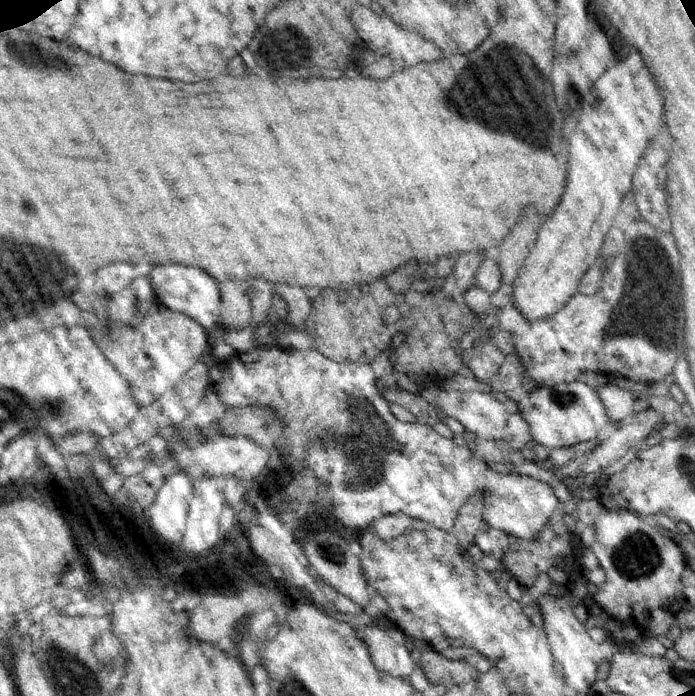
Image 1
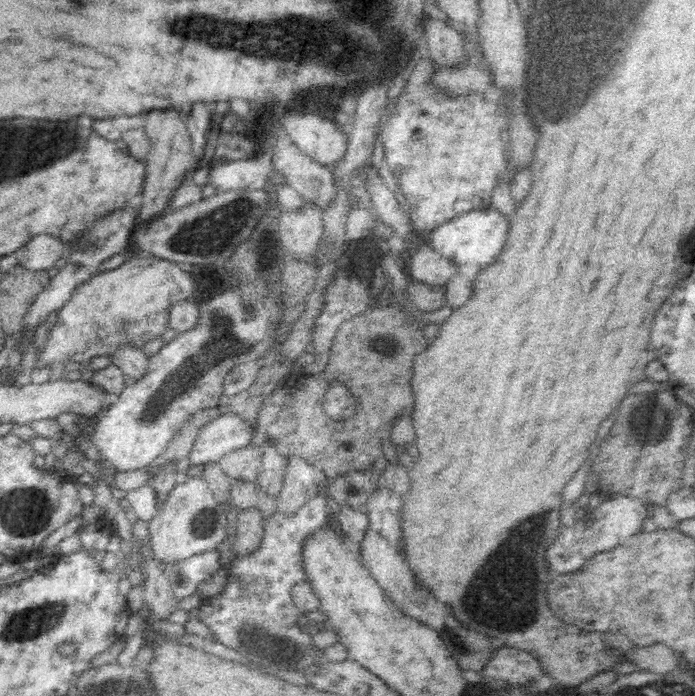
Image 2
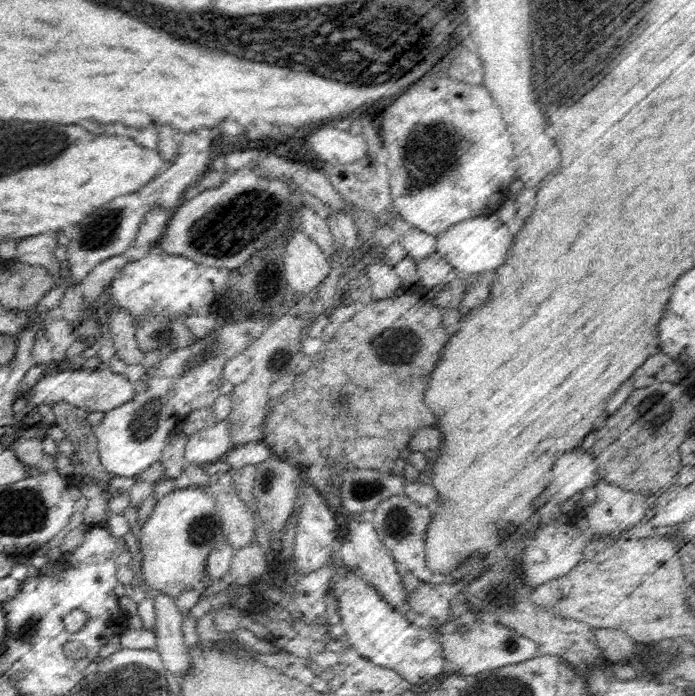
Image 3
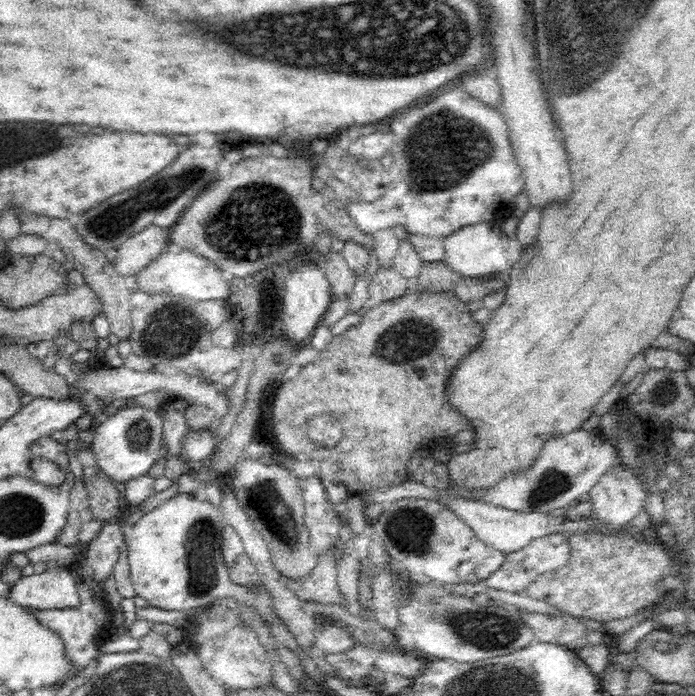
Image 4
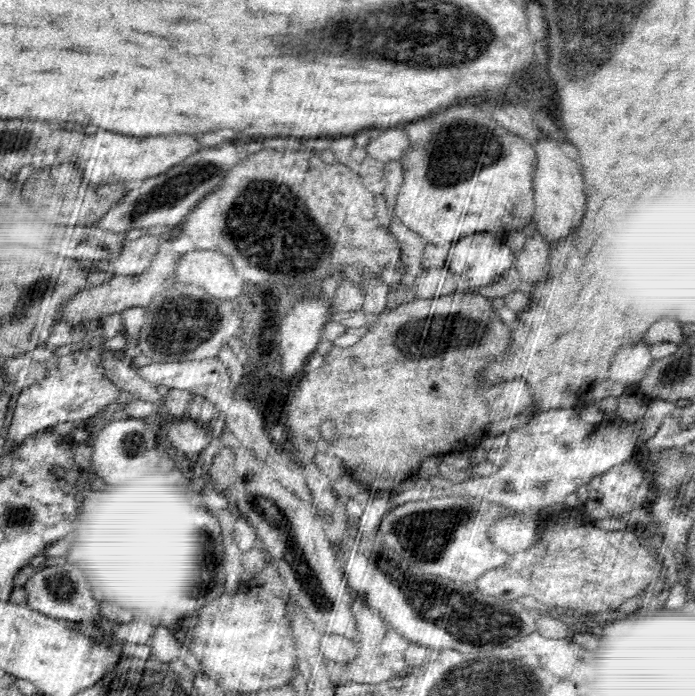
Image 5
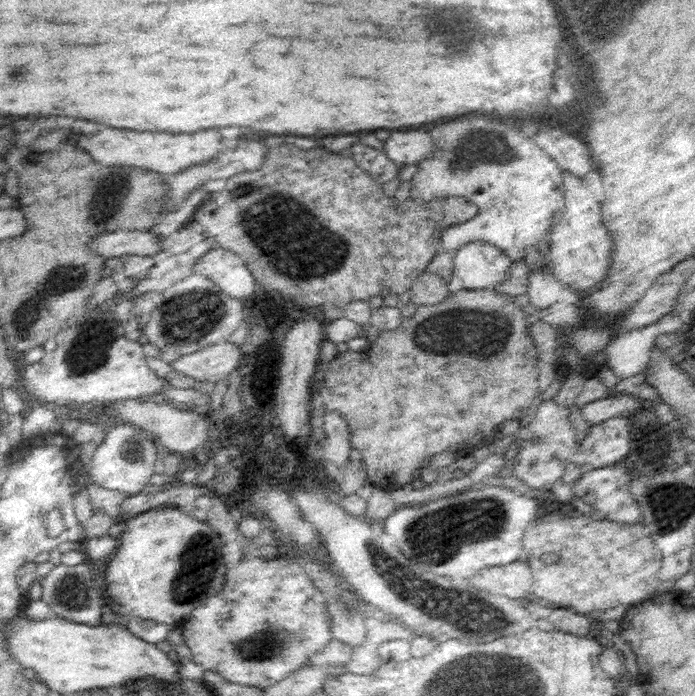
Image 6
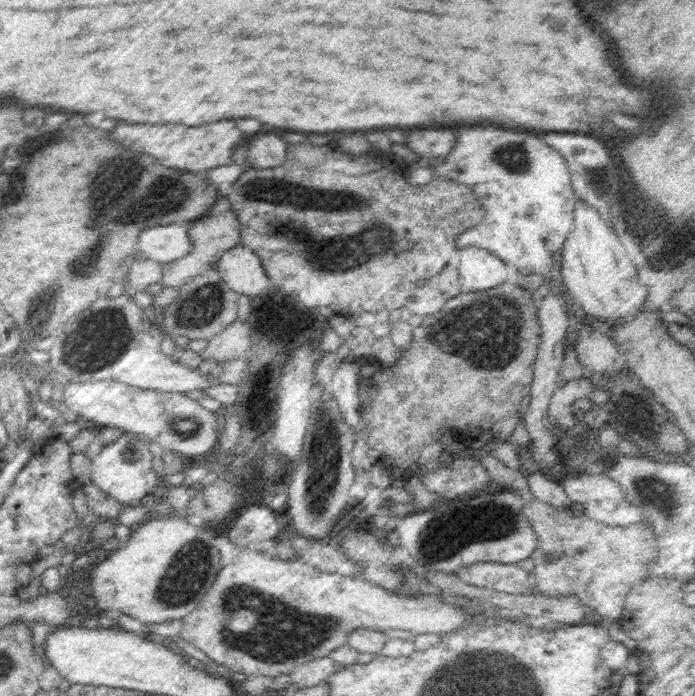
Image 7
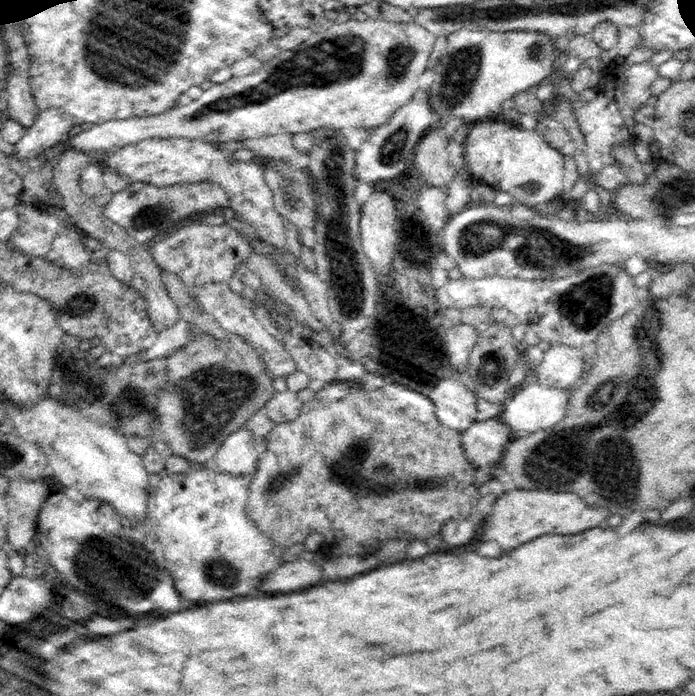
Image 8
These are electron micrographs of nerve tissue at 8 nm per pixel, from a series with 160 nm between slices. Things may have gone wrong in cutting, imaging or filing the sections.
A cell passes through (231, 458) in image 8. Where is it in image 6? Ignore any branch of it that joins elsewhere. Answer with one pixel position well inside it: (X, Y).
(482, 266)

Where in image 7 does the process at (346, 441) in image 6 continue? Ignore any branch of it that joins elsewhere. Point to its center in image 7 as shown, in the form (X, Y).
(345, 386)

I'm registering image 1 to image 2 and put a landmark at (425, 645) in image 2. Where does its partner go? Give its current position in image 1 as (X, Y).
(578, 146)

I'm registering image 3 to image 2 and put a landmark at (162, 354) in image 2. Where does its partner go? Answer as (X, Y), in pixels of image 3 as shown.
(162, 354)

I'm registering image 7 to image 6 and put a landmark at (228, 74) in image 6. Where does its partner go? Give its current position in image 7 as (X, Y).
(228, 74)

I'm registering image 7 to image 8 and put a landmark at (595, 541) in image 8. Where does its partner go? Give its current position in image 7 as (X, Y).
(156, 99)

